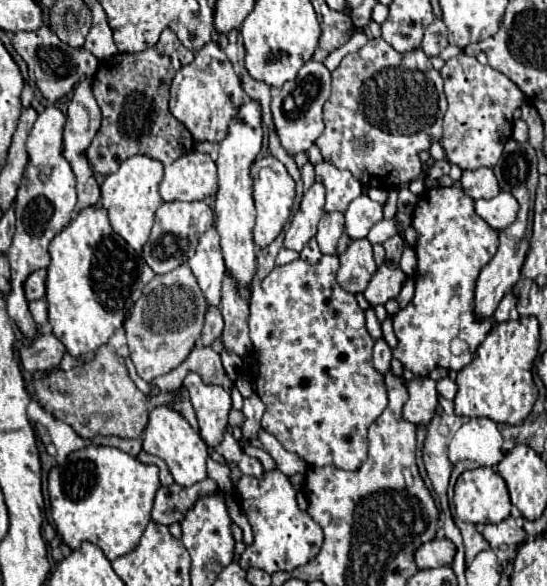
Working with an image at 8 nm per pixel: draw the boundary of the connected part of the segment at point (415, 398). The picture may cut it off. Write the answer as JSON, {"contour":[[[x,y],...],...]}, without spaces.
{"contour":[[[417,378],[407,384],[409,400],[403,406],[403,418],[415,426],[427,426],[437,410],[437,388],[429,378]]]}

